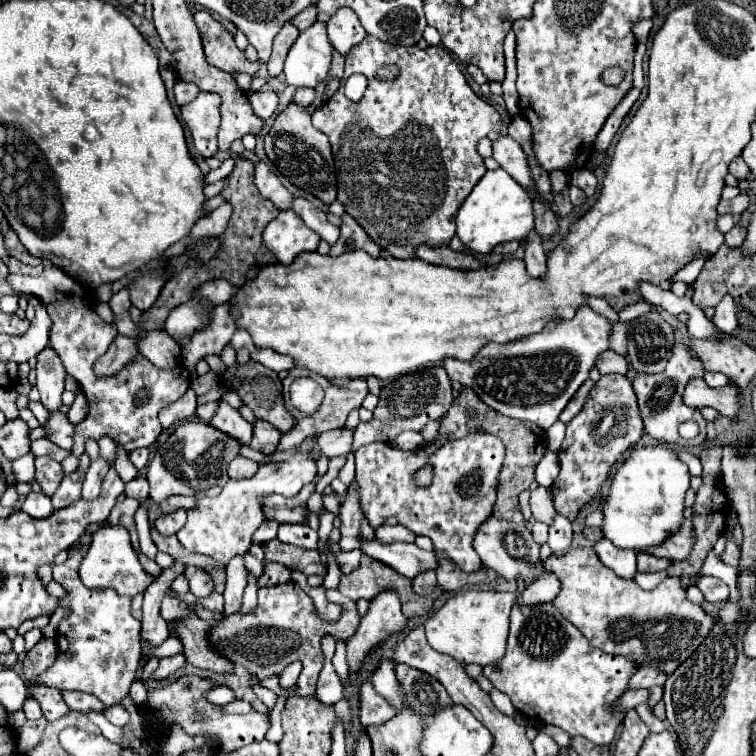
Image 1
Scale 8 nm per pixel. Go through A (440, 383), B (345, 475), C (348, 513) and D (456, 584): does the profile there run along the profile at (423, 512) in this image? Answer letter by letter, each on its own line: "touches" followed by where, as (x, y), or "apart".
A: touches (373, 442)
B: touches (355, 466)
C: touches (360, 509)
D: touches (458, 565)

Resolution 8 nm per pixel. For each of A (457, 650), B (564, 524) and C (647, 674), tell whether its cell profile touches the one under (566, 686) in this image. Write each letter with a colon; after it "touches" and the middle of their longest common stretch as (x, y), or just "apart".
A: touches (507, 638)
B: apart
C: touches (631, 676)

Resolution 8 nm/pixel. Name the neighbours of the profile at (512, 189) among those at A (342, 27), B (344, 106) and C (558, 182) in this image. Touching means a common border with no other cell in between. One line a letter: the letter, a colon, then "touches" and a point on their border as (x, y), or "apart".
A: apart
B: touches (463, 200)
C: apart

